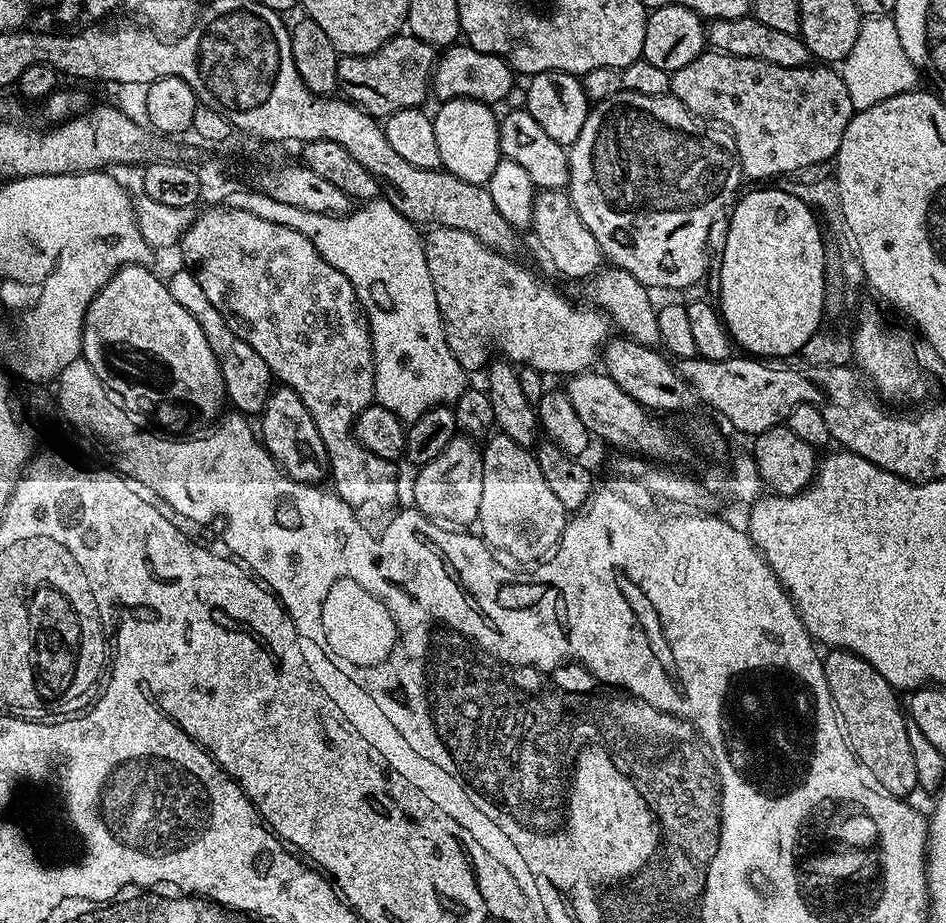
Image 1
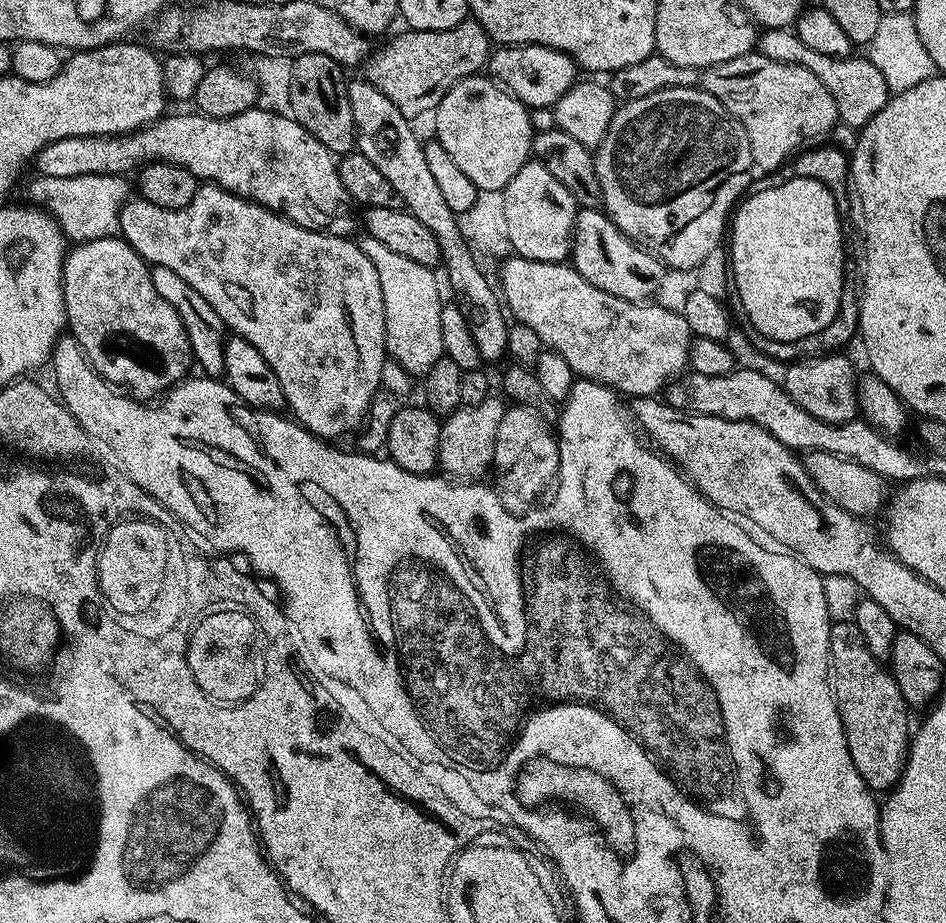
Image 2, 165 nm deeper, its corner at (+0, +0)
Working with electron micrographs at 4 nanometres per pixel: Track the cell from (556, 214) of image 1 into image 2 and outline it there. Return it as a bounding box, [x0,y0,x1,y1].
[570,207,666,302]

